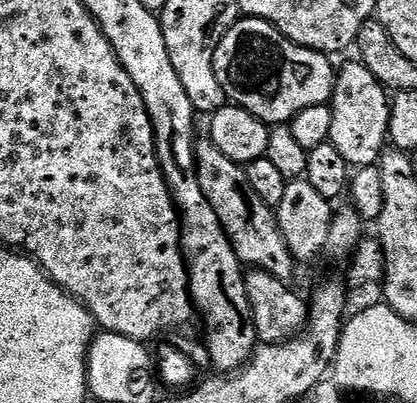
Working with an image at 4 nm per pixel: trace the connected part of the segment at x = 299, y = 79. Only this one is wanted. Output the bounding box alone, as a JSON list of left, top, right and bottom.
[215,16,335,125]

